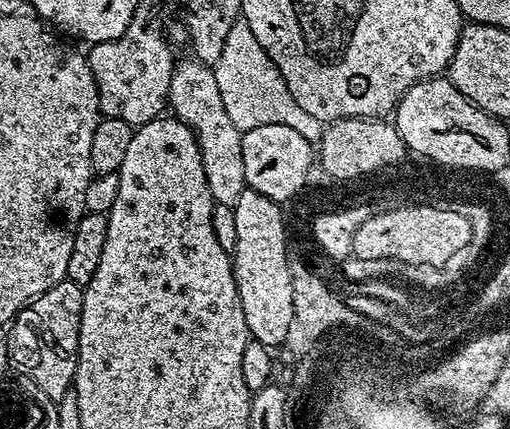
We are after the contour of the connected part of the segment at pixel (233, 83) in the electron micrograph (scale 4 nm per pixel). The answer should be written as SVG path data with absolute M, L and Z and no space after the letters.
M235 20L232 28L228 30L224 48L213 69L216 82L220 86L220 98L224 98L224 110L228 110L228 118L232 118L232 122L236 122L236 126L243 133L256 126L275 124L288 126L311 142L321 140L323 121L312 118L308 110L296 106L296 98L292 98L284 78L260 46L260 42L256 42L256 34L252 34L246 20Z

